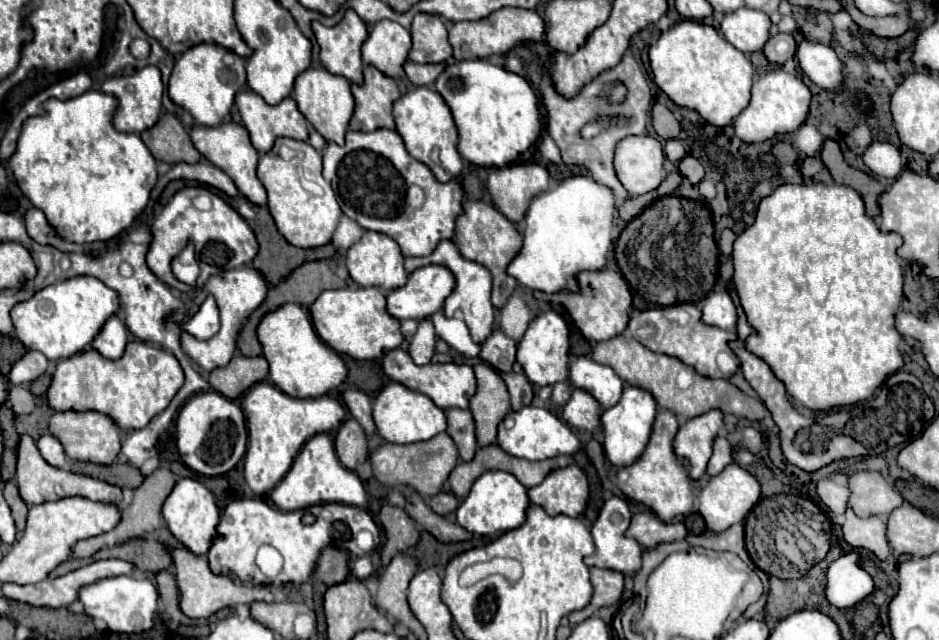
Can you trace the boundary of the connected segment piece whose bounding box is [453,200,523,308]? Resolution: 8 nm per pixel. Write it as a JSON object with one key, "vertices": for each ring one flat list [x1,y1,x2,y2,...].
{"vertices":[[465,200,463,214,457,218,453,242,459,248,463,258,469,258,473,262,483,264,493,274,493,306,503,308,517,286,517,280,507,274,507,266,521,252,521,246,523,246,523,238,517,232,515,224,509,222,491,204,485,204,481,200]]}

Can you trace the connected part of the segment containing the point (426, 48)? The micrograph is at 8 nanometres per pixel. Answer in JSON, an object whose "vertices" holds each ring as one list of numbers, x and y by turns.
{"vertices":[[417,14,411,24,411,38,411,62,439,64,453,56,453,48,447,40,447,26,437,14]]}

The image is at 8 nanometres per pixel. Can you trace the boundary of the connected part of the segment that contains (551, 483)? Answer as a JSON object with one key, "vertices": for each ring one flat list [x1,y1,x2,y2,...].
{"vertices":[[577,464,553,470,547,478,527,490,531,504,541,506,547,514,579,516,585,510,589,484,583,470]]}

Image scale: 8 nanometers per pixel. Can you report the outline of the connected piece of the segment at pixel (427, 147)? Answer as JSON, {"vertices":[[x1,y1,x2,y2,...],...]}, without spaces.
{"vertices":[[413,88,393,104,397,132,401,134,407,152,423,162,439,182,451,182,463,172,463,158,457,152,457,128,451,110,433,88]]}

